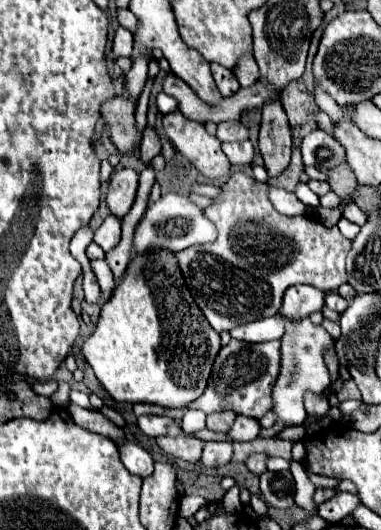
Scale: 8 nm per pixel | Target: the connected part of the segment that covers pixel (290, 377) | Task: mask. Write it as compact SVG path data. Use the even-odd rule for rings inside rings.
M282 317L286 333L280 339L280 373L274 383L274 413L278 421L288 421L292 425L300 425L308 415L304 409L304 393L324 393L330 385L328 367L324 363L324 351L334 347L334 339L328 337L322 325L314 325L308 317L300 321L290 321Z

